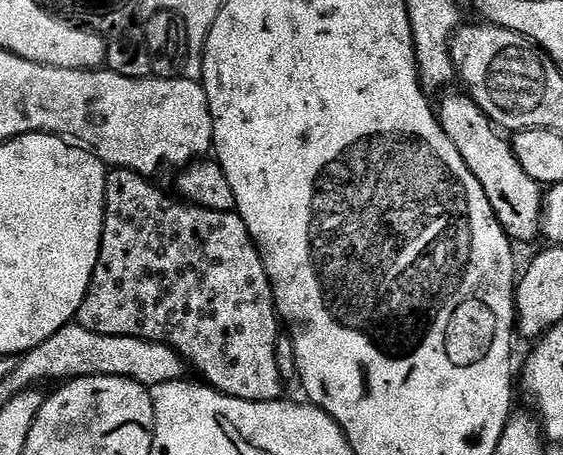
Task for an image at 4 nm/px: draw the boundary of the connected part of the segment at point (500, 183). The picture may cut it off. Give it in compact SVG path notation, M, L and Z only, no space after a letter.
M465 93L444 96L442 104L437 104L436 114L438 124L448 133L448 141L456 145L456 153L464 157L464 165L480 181L480 189L484 189L484 197L488 197L488 205L492 205L492 213L496 213L496 221L500 221L506 236L518 245L537 240L542 230L544 187L520 169L511 140Z

